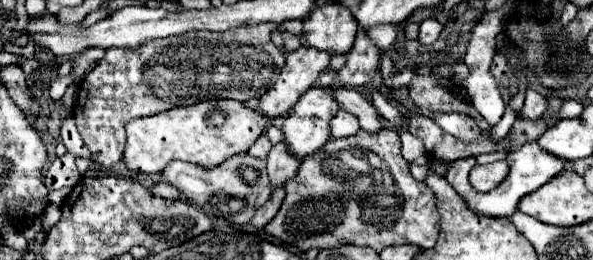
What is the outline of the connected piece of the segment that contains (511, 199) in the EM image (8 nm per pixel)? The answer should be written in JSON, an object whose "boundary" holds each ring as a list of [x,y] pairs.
{"boundary":[[[536,141],[526,143],[524,147],[508,153],[508,163],[510,163],[510,175],[502,183],[502,187],[496,187],[494,191],[488,191],[488,193],[474,191],[474,187],[468,181],[470,169],[476,165],[476,159],[474,157],[464,157],[464,159],[454,161],[450,165],[445,178],[458,191],[458,195],[466,201],[466,205],[470,205],[470,209],[474,213],[490,215],[490,217],[508,217],[508,215],[512,215],[516,211],[516,207],[518,207],[518,203],[520,203],[520,199],[524,195],[536,191],[538,187],[542,187],[544,183],[548,183],[548,179],[556,177],[558,173],[562,173],[566,169],[566,161],[564,159],[556,159],[554,155],[550,155],[548,151],[544,151]]]}

